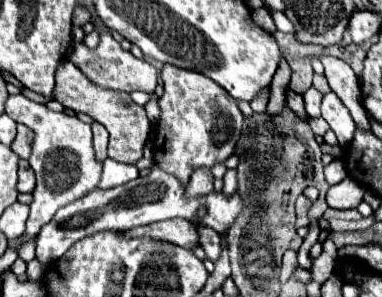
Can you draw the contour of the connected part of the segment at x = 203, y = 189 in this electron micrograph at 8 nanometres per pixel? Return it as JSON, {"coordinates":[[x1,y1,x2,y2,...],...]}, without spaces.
{"coordinates":[[195,170,187,188,185,188,185,196,187,198,199,198,199,196,207,196,213,192,213,176,209,170]]}

